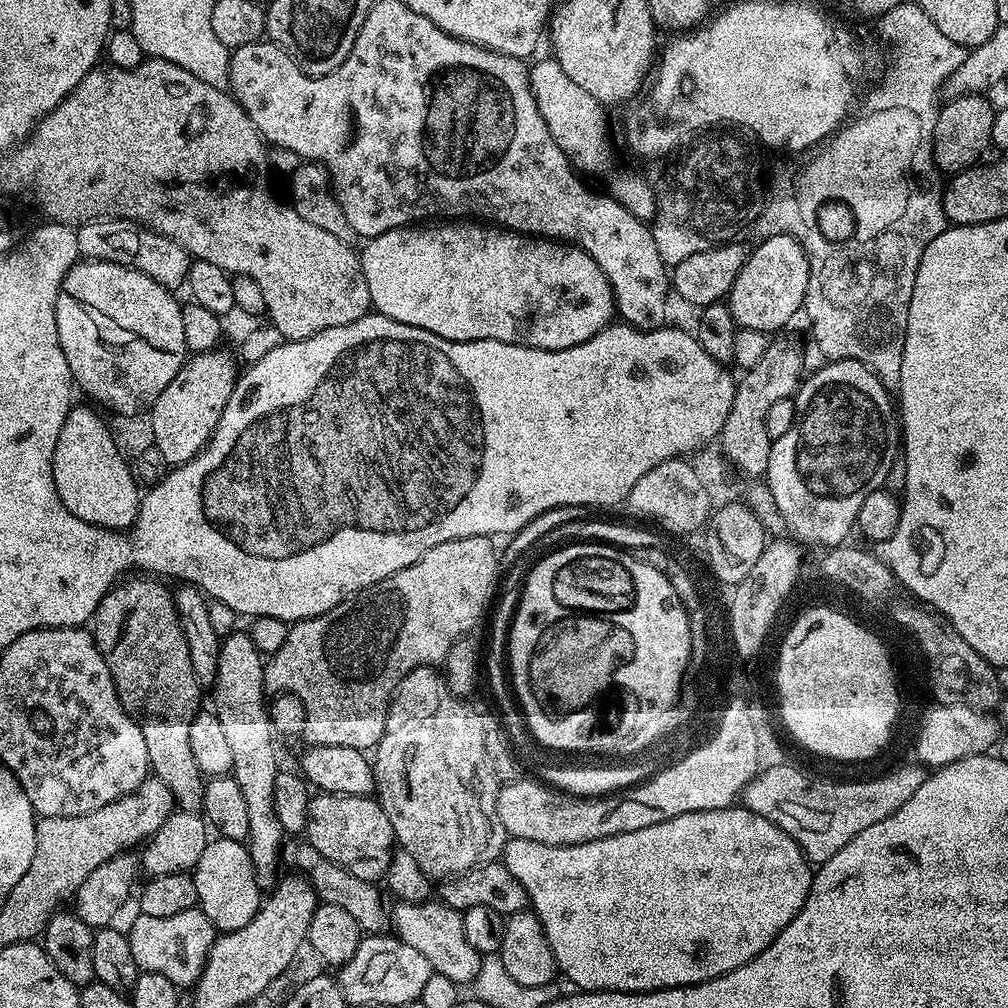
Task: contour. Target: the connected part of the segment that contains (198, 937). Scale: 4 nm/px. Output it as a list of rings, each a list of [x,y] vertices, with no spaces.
[[[194,907],[182,910],[182,914],[173,914],[171,918],[150,918],[142,914],[126,935],[130,951],[134,954],[134,962],[141,972],[163,974],[178,986],[192,986],[199,980],[206,966],[218,930],[199,907]]]

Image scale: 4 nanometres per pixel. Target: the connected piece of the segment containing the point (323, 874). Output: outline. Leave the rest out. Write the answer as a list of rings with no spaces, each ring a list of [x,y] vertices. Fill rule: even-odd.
[[[301,842],[289,856],[287,853],[286,860],[287,863],[289,860],[296,867],[293,869],[299,875],[309,880],[312,889],[316,892],[317,901],[342,906],[342,910],[347,910],[353,916],[354,922],[358,922],[361,933],[384,934],[389,931],[390,912],[387,907],[384,909],[384,900],[380,897],[380,892],[376,889],[377,885],[373,881],[354,878],[350,870],[330,862],[322,854],[318,854],[318,850],[314,850],[314,846],[307,842]]]

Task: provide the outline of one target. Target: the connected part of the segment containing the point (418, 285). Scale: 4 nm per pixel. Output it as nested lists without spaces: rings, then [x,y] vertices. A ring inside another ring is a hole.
[[[428,222],[423,226],[405,226],[383,232],[380,236],[371,237],[363,245],[363,248],[364,252],[359,253],[360,264],[363,266],[367,289],[370,290],[373,309],[381,316],[390,317],[404,325],[430,330],[447,340],[497,340],[527,348],[562,350],[594,338],[594,334],[598,334],[613,323],[614,317],[617,315],[616,300],[612,297],[612,287],[606,274],[598,266],[598,262],[594,262],[594,258],[590,258],[590,254],[586,254],[576,245],[561,242],[555,238],[530,236],[522,232],[511,231],[503,226],[489,226],[484,222]]]

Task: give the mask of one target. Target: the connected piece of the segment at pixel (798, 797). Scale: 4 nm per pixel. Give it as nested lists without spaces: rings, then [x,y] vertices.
[[[790,765],[768,766],[746,785],[742,804],[795,838],[805,856],[816,866],[834,858],[834,854],[858,838],[862,830],[874,826],[874,822],[882,822],[882,818],[890,818],[898,806],[910,802],[926,775],[923,767],[907,768],[907,771],[896,772],[881,783],[832,788],[832,784],[812,784],[812,778],[804,780],[804,776],[796,776],[796,772],[788,772],[788,769]]]

